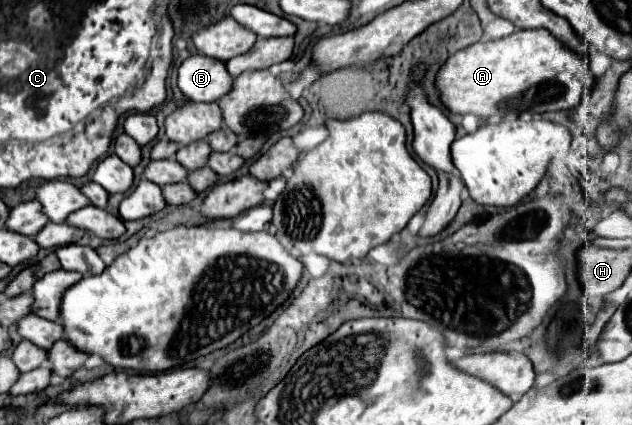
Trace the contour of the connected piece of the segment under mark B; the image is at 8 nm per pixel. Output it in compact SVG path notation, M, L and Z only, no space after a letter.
M190 56L178 68L178 86L188 100L216 102L232 90L234 78L222 60L210 56Z

